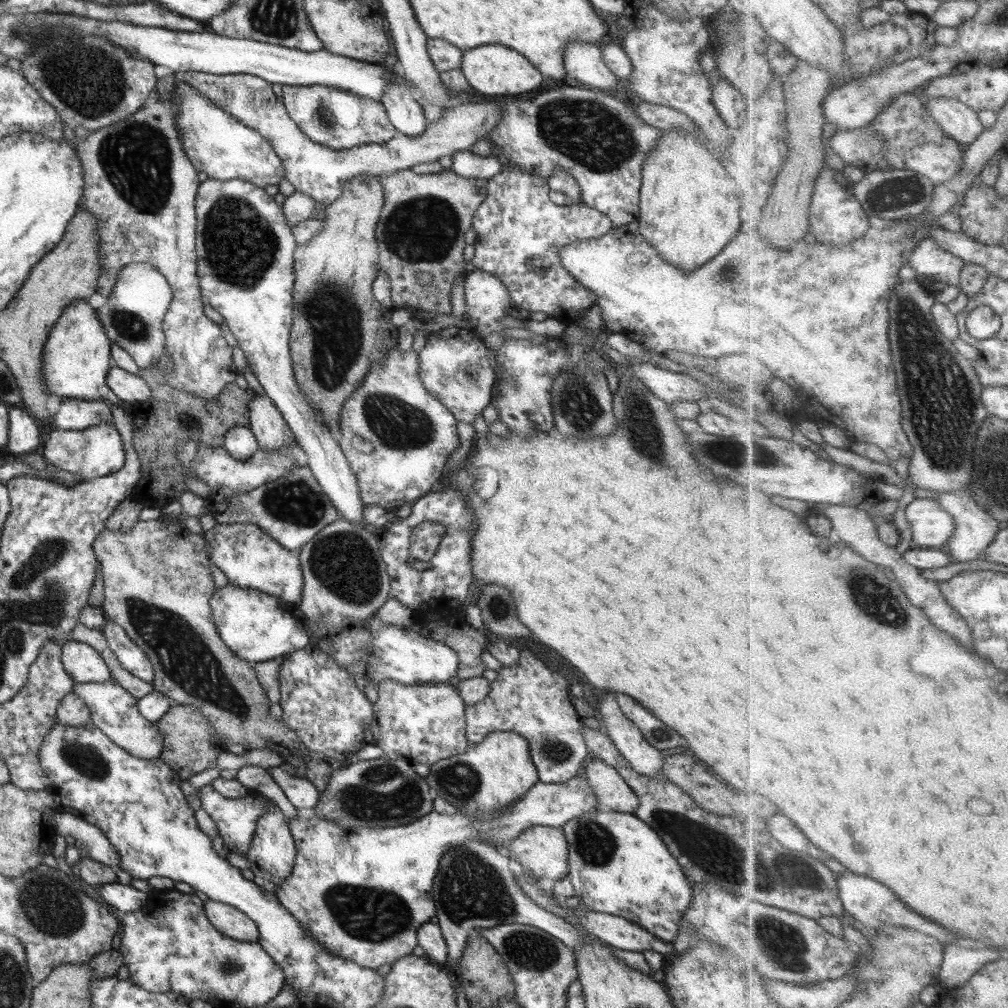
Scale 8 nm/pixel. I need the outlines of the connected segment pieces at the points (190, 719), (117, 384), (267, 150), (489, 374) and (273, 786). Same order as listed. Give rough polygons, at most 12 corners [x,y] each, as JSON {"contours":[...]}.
{"contours":[[[198,708],[156,723],[159,758],[181,779],[216,768],[224,740]],[[112,364],[106,382],[130,404],[147,401],[151,388],[141,376]],[[178,74],[174,93],[182,149],[217,181],[263,189],[286,171],[256,130],[198,94]],[[432,332],[420,379],[457,421],[491,404],[494,357],[470,334]],[[247,765],[235,779],[253,793],[272,799],[288,821],[298,809],[270,770]]]}

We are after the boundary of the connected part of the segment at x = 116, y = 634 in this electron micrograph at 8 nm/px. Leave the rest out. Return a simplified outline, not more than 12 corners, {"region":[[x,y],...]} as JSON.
{"region":[[107,620],[100,631],[120,664],[153,683],[148,655],[122,626]]}

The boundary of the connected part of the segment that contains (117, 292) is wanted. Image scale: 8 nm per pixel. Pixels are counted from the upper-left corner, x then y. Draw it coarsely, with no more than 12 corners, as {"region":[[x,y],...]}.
{"region":[[146,263],[117,273],[96,309],[108,339],[140,369],[166,354],[174,297]]}

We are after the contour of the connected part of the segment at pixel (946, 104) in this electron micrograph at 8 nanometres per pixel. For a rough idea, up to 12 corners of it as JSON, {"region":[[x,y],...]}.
{"region":[[936,99],[930,114],[962,144],[986,132],[978,111],[960,99]]}

